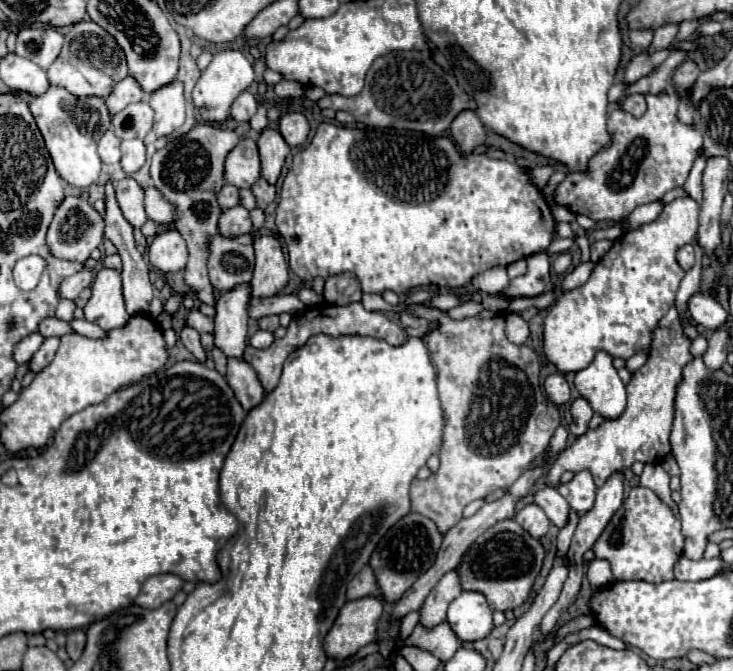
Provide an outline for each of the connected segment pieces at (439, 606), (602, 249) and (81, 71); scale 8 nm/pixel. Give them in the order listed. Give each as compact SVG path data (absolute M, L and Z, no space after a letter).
M449 571L445 573L439 583L431 589L431 593L427 595L423 607L421 607L421 623L427 627L433 627L437 623L441 623L445 619L447 607L449 603L461 595L461 583L459 583L459 575L457 571Z
M595 241L591 245L591 261L597 263L609 251L609 247L611 247L611 241Z
M79 21L69 27L63 51L55 59L55 63L47 69L47 77L51 85L61 85L63 89L69 89L69 93L77 97L97 95L105 99L109 97L117 81L127 77L125 53L103 27L99 27L93 21Z

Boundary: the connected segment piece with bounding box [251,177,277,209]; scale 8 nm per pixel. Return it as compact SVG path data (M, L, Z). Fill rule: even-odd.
M263 177L251 187L251 191L255 193L257 203L259 203L261 209L265 209L273 199L277 199L277 187L271 185L271 183L267 183Z

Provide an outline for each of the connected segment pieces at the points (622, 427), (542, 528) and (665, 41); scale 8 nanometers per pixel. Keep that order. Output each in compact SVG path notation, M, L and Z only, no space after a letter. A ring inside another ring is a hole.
M671 307L653 331L653 341L645 365L633 373L627 385L625 411L617 419L603 419L597 429L589 429L587 433L577 437L565 451L561 451L551 463L547 485L557 487L563 471L577 473L581 469L589 469L593 473L595 485L601 487L615 471L627 469L637 461L637 449L639 462L654 463L659 457L663 461L671 449L669 431L673 423L675 385L681 379L681 367L691 361L689 345L691 341L683 337L679 313L675 311L675 307Z
M535 503L525 505L525 507L515 515L515 521L517 521L523 529L527 529L533 537L537 537L537 539L541 539L541 537L547 533L549 525L551 525L551 521L547 519L545 511L543 511L539 505L535 505Z
M663 25L663 27L659 27L659 29L655 31L655 37L653 37L651 45L649 45L645 51L647 51L647 53L655 53L655 51L661 51L661 49L669 47L669 43L673 41L673 37L675 37L675 33L677 33L677 27L679 27L679 25Z

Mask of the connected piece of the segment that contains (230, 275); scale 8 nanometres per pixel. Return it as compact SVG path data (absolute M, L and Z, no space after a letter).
M221 235L211 241L211 255L207 261L209 281L217 291L231 291L237 285L251 283L255 253L253 245L241 245Z

